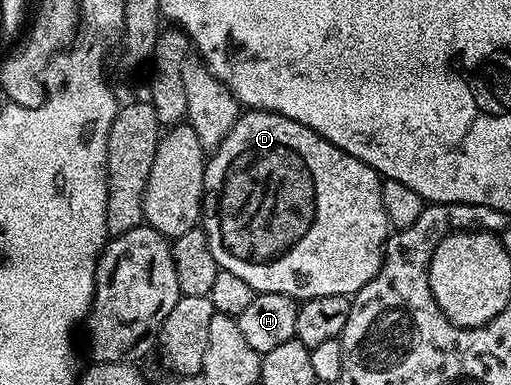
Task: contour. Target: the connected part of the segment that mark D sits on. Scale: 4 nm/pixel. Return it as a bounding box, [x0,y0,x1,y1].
[201,109,389,302]

